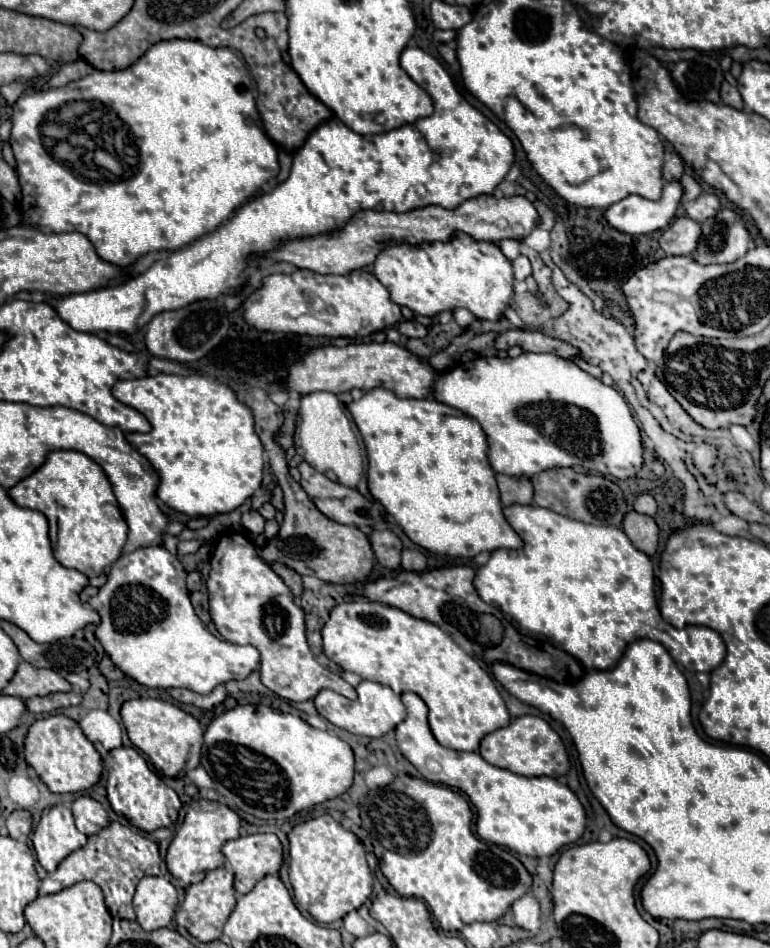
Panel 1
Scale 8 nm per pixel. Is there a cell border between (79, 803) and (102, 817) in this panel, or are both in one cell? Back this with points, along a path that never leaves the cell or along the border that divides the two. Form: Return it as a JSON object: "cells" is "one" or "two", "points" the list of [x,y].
{"cells":"one","points":[[88,805],[93,818]]}

